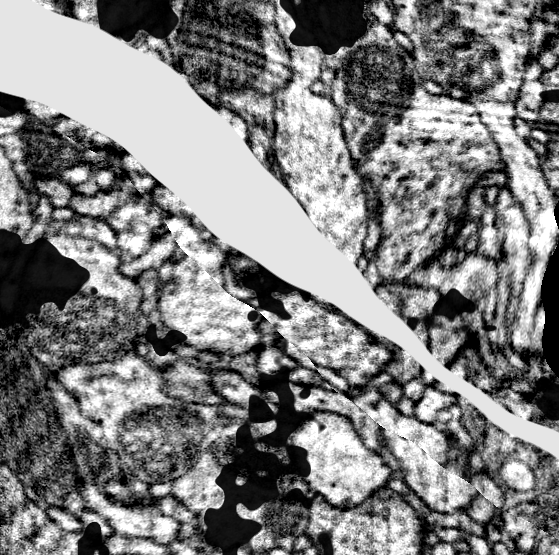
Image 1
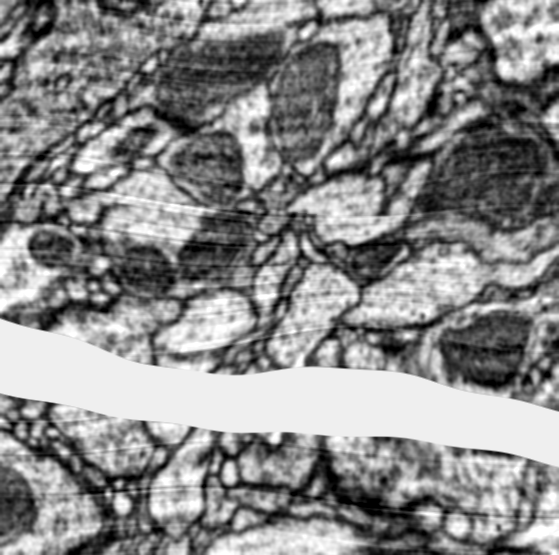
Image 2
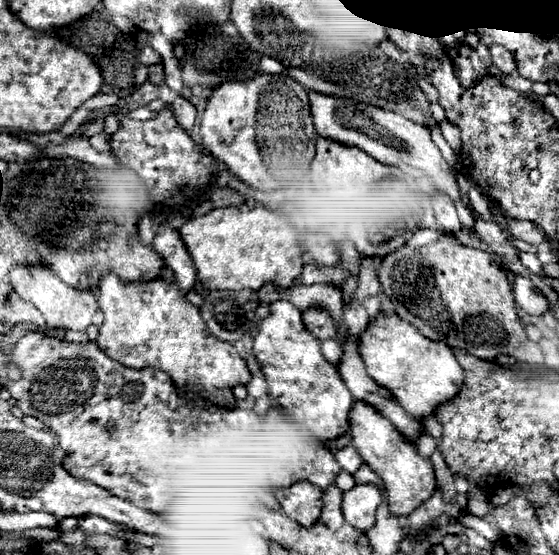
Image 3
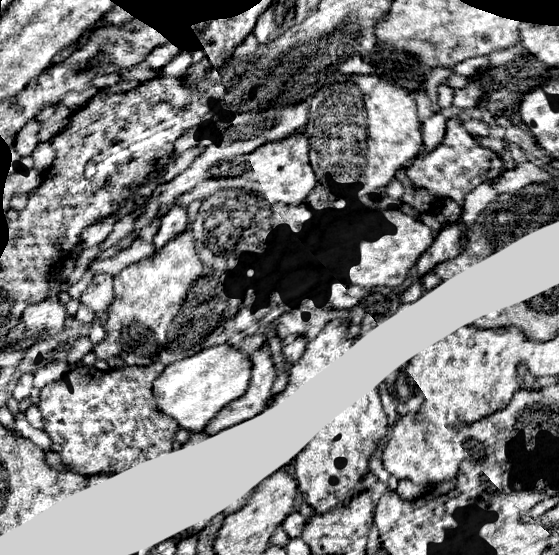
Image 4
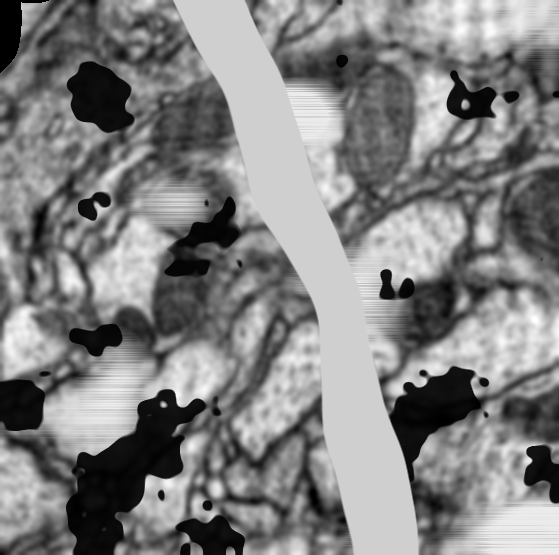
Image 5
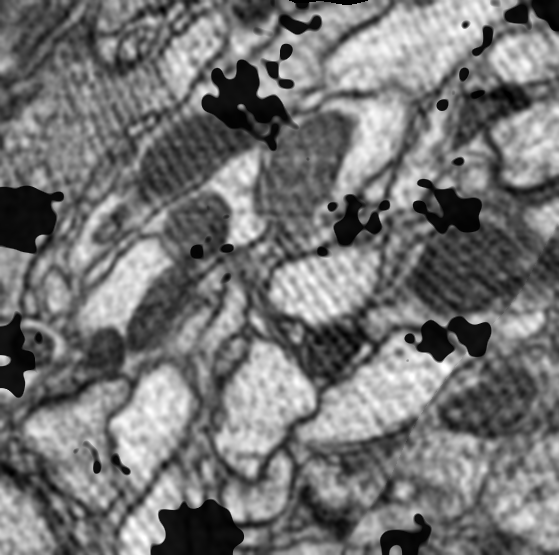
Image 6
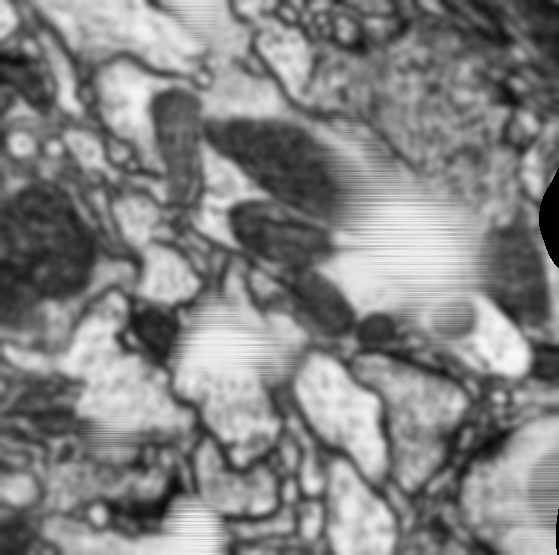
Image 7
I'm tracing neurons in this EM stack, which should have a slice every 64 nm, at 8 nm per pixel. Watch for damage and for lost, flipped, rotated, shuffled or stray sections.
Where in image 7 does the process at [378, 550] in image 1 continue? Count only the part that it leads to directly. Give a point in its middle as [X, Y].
[422, 405]

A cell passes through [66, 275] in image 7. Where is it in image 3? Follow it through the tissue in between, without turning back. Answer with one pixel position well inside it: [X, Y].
[77, 216]

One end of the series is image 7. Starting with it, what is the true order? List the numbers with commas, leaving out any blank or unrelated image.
7, 6, 2, 5, 1, 4, 3

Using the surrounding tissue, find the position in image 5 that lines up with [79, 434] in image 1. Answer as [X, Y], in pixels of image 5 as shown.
[212, 147]

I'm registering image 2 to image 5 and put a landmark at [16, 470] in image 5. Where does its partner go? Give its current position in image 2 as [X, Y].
[51, 482]

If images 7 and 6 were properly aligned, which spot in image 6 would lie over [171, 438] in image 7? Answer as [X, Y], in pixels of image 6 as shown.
[315, 449]

